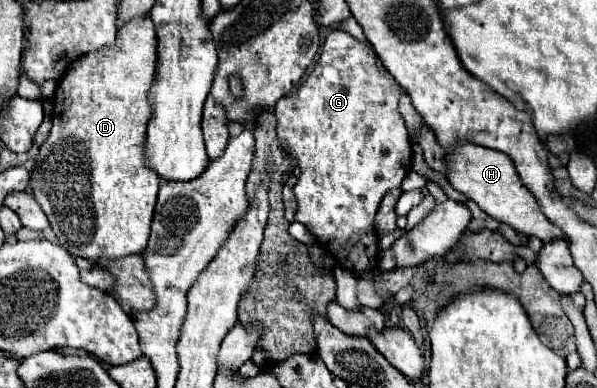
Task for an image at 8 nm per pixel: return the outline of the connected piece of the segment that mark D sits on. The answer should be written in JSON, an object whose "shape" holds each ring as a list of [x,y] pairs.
{"shape":[[[149,16],[145,18],[135,18],[131,20],[129,24],[125,24],[119,34],[117,34],[117,40],[113,44],[113,48],[107,48],[107,52],[89,52],[87,56],[79,56],[79,60],[75,60],[71,64],[71,68],[65,72],[65,78],[57,84],[57,92],[53,96],[53,104],[55,104],[55,110],[51,114],[51,120],[53,120],[53,128],[51,128],[51,134],[47,138],[47,142],[39,148],[39,154],[35,158],[35,168],[31,172],[31,192],[33,192],[33,198],[39,202],[39,206],[43,208],[59,244],[69,252],[69,254],[75,254],[75,256],[81,256],[81,258],[87,258],[87,260],[97,260],[97,258],[109,258],[109,260],[115,260],[115,258],[123,258],[123,256],[129,256],[129,254],[141,254],[147,246],[147,240],[149,240],[149,230],[151,230],[151,220],[153,220],[153,208],[155,208],[155,200],[157,200],[157,190],[159,190],[159,184],[161,180],[155,176],[155,172],[151,172],[151,168],[147,168],[147,162],[143,160],[143,152],[145,152],[145,140],[147,140],[147,122],[151,118],[151,106],[149,106],[149,100],[147,100],[147,92],[153,84],[153,78],[155,78],[155,66],[157,64],[157,34],[155,34],[155,26],[151,24]]]}

